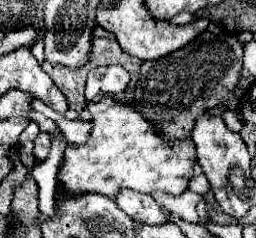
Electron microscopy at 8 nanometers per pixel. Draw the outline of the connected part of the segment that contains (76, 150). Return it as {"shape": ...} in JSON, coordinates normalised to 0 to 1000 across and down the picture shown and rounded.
{"shape":[[[402,399],[383,429],[340,441],[355,475],[363,550],[332,609],[270,609],[230,727],[238,794],[254,811],[395,811],[441,836],[465,794],[520,794],[543,811],[652,803],[707,819],[762,735],[770,643],[738,584],[629,584],[605,534],[543,483],[520,433],[473,433],[449,408]]]}

